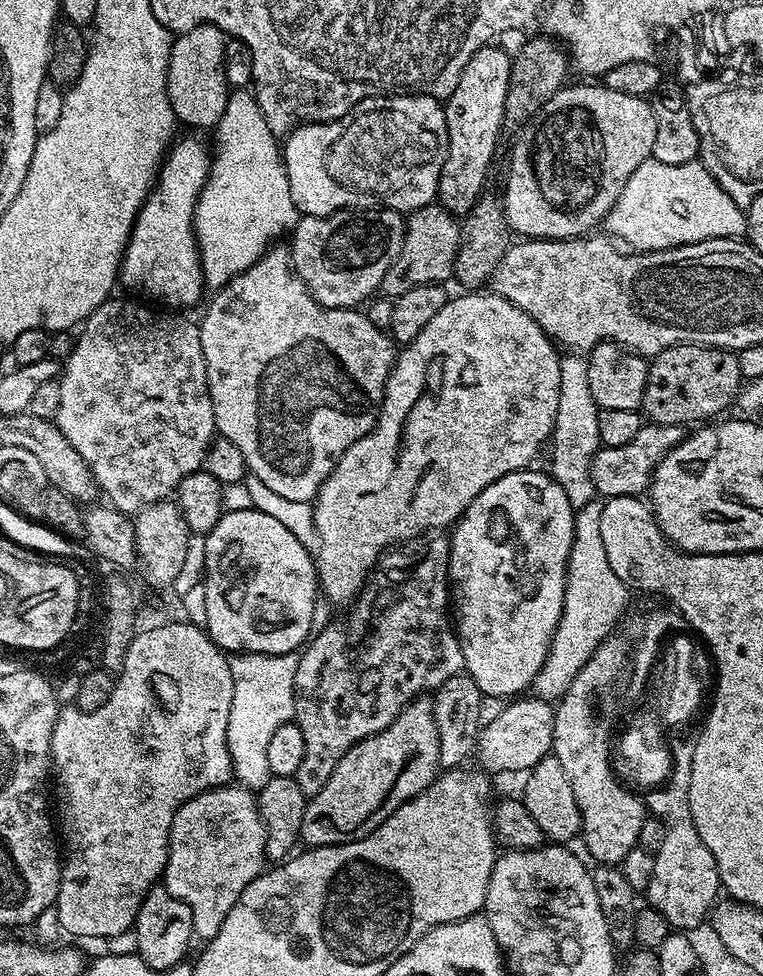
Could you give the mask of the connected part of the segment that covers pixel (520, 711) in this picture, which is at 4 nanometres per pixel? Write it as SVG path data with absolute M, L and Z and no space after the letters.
M516 698L505 703L504 709L494 718L494 722L483 725L478 737L479 767L485 773L492 772L520 772L527 773L543 756L549 755L554 738L553 705L549 701L539 698Z

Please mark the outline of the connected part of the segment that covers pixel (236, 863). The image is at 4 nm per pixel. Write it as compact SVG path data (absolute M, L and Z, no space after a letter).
M243 786L232 787L212 788L209 792L190 798L174 814L168 835L168 861L164 867L162 884L170 894L174 894L174 898L190 906L192 930L195 939L200 942L212 940L214 934L222 930L222 922L226 922L226 914L234 910L234 902L238 902L242 890L254 882L266 864L266 830L256 805L256 796Z

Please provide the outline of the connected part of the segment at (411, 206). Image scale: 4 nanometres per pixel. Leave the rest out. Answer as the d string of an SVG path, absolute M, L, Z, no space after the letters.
M371 96L329 124L301 124L283 141L282 155L290 182L290 198L294 198L297 213L329 216L345 210L389 208L407 214L437 199L447 149L446 118L441 101L432 96Z

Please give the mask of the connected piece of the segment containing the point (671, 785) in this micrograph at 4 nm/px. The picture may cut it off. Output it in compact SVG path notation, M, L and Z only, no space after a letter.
M685 746L685 748L676 748L674 752L674 776L675 778L669 779L667 783L665 783L663 786L658 787L651 793L652 796L652 804L650 800L650 808L652 811L652 808L654 811L653 813L656 814L664 814L660 812L672 812L672 824L670 820L670 827L665 831L664 833L664 841L662 842L662 846L658 849L655 849L654 855L656 858L656 861L654 862L654 870L652 871L652 880L648 884L646 889L646 895L648 895L647 903L653 908L654 910L658 910L658 914L662 914L662 918L666 918L666 922L669 926L671 926L673 929L676 930L692 930L688 928L696 928L699 926L700 923L707 921L709 919L710 913L714 907L714 905L717 903L718 897L716 895L721 895L722 892L722 885L720 882L720 875L718 874L718 866L714 862L714 854L710 854L710 850L706 850L706 842L702 842L702 838L698 834L698 830L694 826L694 818L690 814L690 810L688 809L688 782L687 778L690 774L690 770L692 769L692 749L691 747Z

